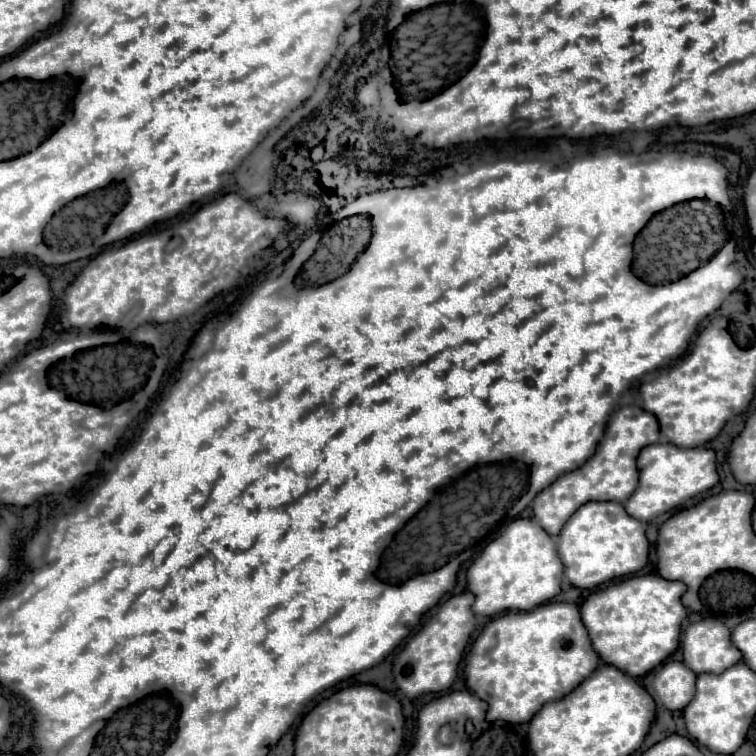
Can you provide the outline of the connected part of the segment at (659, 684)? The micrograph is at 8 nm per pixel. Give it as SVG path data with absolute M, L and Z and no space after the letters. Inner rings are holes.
M666 662L656 670L654 690L668 710L682 710L696 690L696 674L684 662Z

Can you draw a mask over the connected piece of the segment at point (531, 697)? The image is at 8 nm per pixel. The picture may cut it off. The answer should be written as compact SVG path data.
M548 602L528 612L508 612L494 618L474 640L472 650L466 660L466 684L488 702L490 710L486 712L486 720L504 720L504 722L530 722L532 716L552 700L558 700L570 690L574 690L584 678L588 678L598 666L598 654L594 652L588 632L582 624L580 610L576 604L568 602Z

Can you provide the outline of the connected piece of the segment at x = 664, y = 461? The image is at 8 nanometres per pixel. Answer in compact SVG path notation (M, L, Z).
M652 444L640 452L638 470L640 484L624 506L632 518L644 522L650 522L656 516L682 506L686 500L710 490L720 480L716 470L716 454L710 448L678 448L674 444Z

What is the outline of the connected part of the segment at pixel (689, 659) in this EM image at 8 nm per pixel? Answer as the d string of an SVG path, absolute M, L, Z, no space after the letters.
M700 620L686 628L684 640L684 662L696 672L722 674L730 666L742 660L740 650L730 640L730 630L720 620Z

